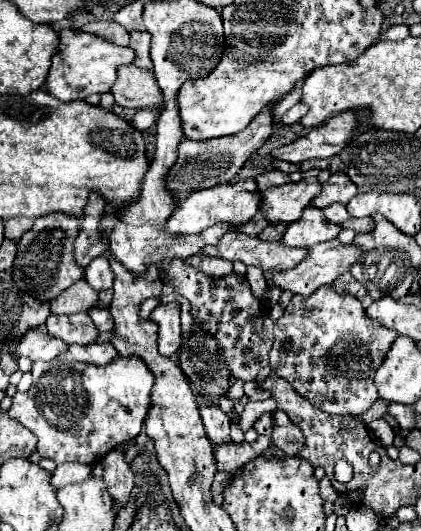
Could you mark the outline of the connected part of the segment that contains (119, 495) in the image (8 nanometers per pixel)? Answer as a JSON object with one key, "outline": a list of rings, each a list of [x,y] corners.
{"outline":[[[115,448],[101,462],[105,466],[103,480],[107,482],[109,494],[117,502],[125,504],[129,500],[131,488],[135,486],[135,472],[133,472],[131,464],[125,458],[125,450],[123,448]]]}

